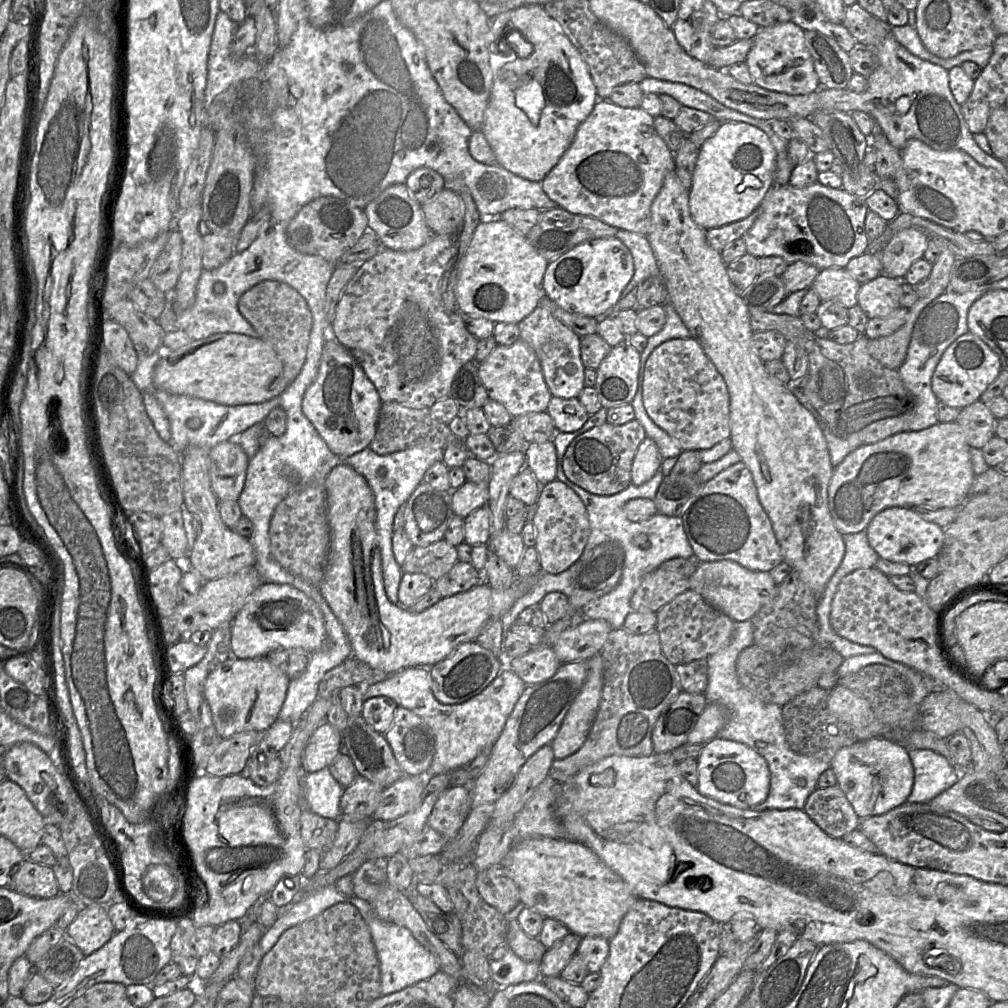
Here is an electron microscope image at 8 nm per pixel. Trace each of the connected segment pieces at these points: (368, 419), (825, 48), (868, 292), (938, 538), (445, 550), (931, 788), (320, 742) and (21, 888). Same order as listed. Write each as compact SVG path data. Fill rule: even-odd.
M328 336L317 376L304 394L302 411L329 450L347 458L368 447L375 436L381 404L374 384L359 363L336 338Z
M805 31L805 44L811 54L820 87L844 89L847 87L853 68L849 54L832 38L818 32Z
M886 274L862 283L858 292L858 305L866 316L885 317L900 306L904 278L893 278Z
M890 507L880 511L865 529L869 545L880 558L909 566L917 566L927 559L937 558L943 545L943 531L938 525L922 519L911 508L903 507Z
M442 539L426 547L414 547L401 569L403 573L425 574L436 581L447 574L457 561L456 547Z
M929 749L907 750L913 768L913 785L908 803L929 803L953 786L960 777L945 757Z
M324 721L312 733L303 750L302 768L306 773L328 768L333 759L342 751L341 733Z
M28 859L14 868L8 886L17 893L34 898L48 899L60 893L52 868Z

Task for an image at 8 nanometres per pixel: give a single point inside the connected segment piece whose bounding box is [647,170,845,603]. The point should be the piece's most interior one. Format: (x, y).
(780, 441)

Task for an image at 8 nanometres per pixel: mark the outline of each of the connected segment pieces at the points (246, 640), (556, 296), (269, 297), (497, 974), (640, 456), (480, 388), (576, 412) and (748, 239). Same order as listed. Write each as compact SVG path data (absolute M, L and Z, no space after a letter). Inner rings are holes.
M263 583L249 597L231 623L232 657L266 657L277 649L301 648L308 653L322 648L326 639L323 615L317 604L288 584Z
M616 237L598 238L578 244L568 252L549 262L542 288L544 295L563 309L600 319L621 299L620 295L634 275L634 261L627 246Z
M263 280L242 294L238 309L256 330L258 337L268 342L283 364L283 371L292 383L305 362L312 328L312 313L306 300L290 285L277 280Z
M508 946L500 960L488 960L492 979L499 987L532 982L540 978L539 962L519 958Z
M647 437L639 445L633 460L631 470L631 484L639 486L649 481L661 467L663 457L658 446Z
M475 360L465 363L455 375L451 385L450 397L461 409L483 408L490 399L478 373Z
M552 396L547 407L556 432L573 432L580 429L590 414L577 397L561 398Z
M815 182L803 188L790 184L773 185L758 208L758 216L752 227L742 236L747 253L756 258L777 256L788 264L802 261L819 270L841 267L868 251L870 239L865 231L865 219L869 209L864 198L851 195L843 188L834 189Z

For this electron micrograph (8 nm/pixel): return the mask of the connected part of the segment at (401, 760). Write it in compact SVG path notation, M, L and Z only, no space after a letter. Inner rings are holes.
M397 706L392 725L384 736L404 773L423 776L435 751L435 737L426 721L411 710Z

